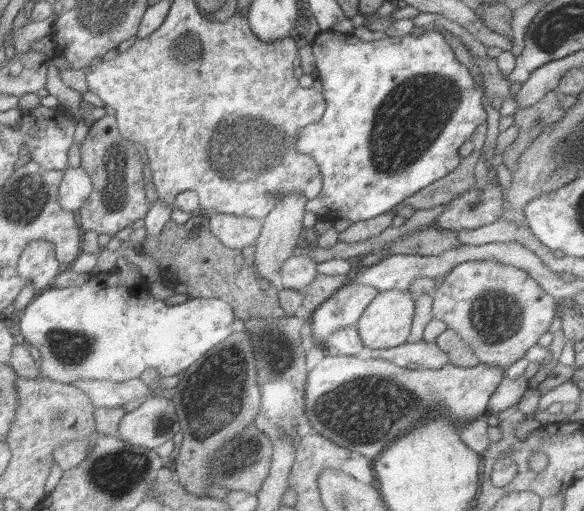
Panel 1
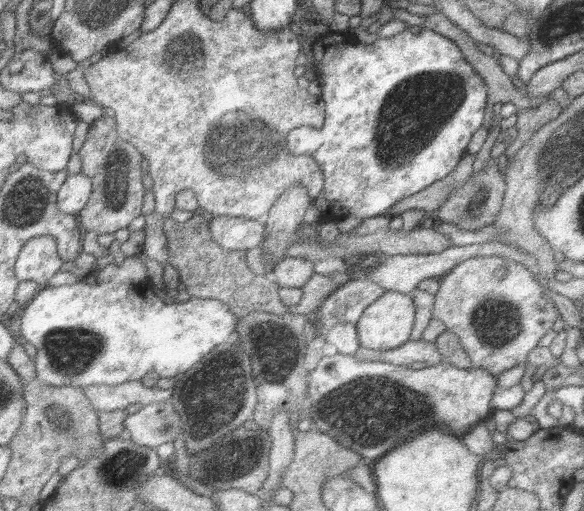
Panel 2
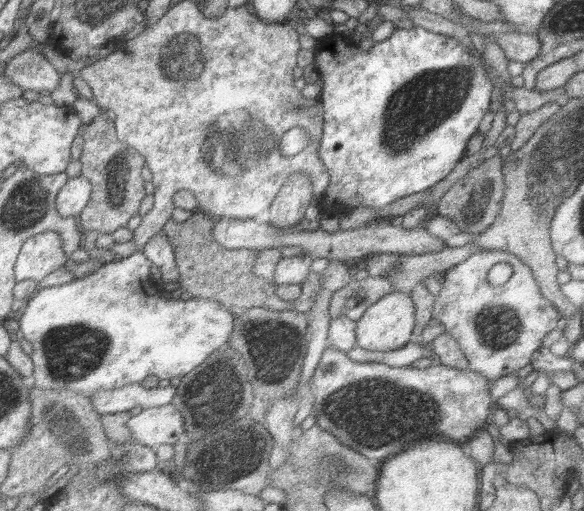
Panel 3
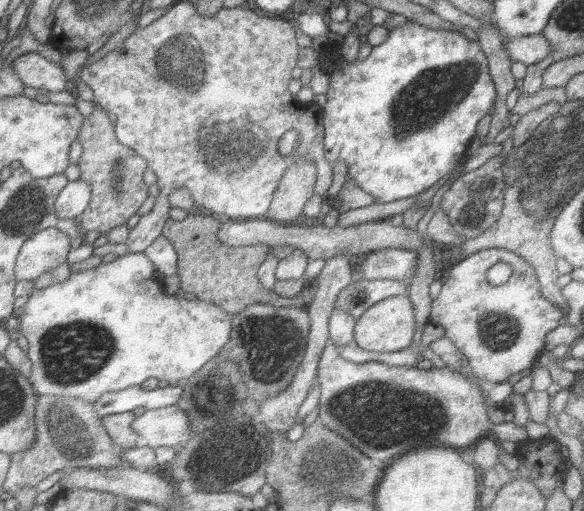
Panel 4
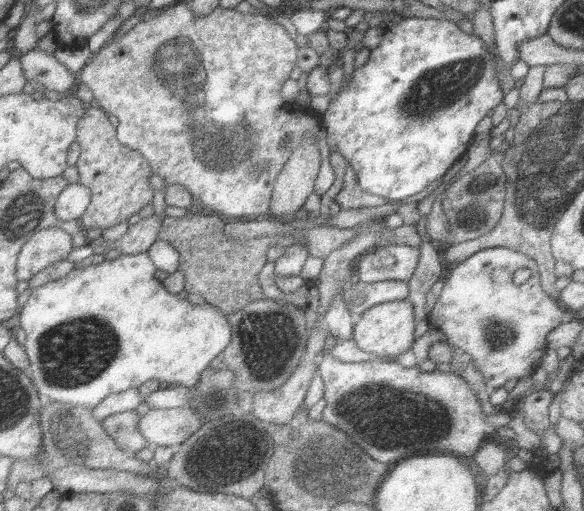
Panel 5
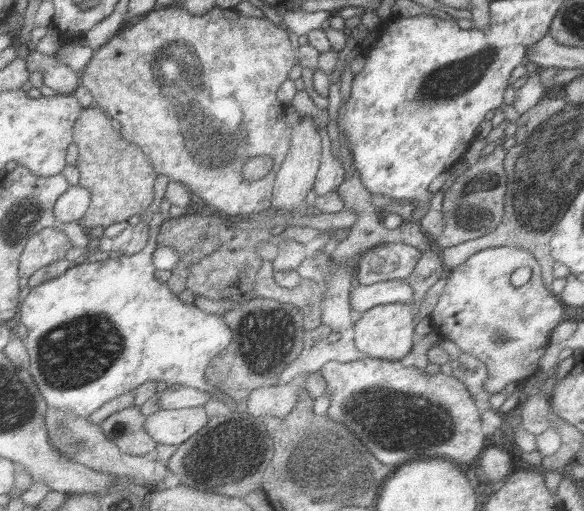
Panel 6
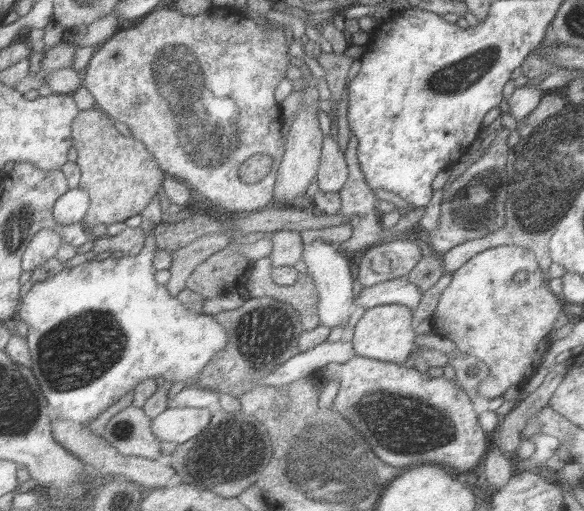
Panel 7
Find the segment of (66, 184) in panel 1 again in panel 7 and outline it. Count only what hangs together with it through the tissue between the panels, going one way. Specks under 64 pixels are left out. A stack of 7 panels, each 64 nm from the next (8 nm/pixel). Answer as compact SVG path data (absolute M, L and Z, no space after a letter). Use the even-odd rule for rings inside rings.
M75 188L75 190L69 190L65 196L61 196L55 208L55 218L61 224L61 228L67 228L67 226L83 224L89 210L91 210L89 192L83 188Z

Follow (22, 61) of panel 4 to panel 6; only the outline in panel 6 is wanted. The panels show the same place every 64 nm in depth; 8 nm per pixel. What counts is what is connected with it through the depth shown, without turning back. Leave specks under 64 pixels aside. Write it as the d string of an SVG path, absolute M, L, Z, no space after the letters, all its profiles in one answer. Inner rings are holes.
M31 50L27 54L27 60L29 60L29 70L31 72L39 70L43 74L43 84L49 86L55 94L67 94L67 96L71 96L83 84L83 78L81 78L79 72L75 72L67 64L53 62L51 56L43 56L37 50Z

